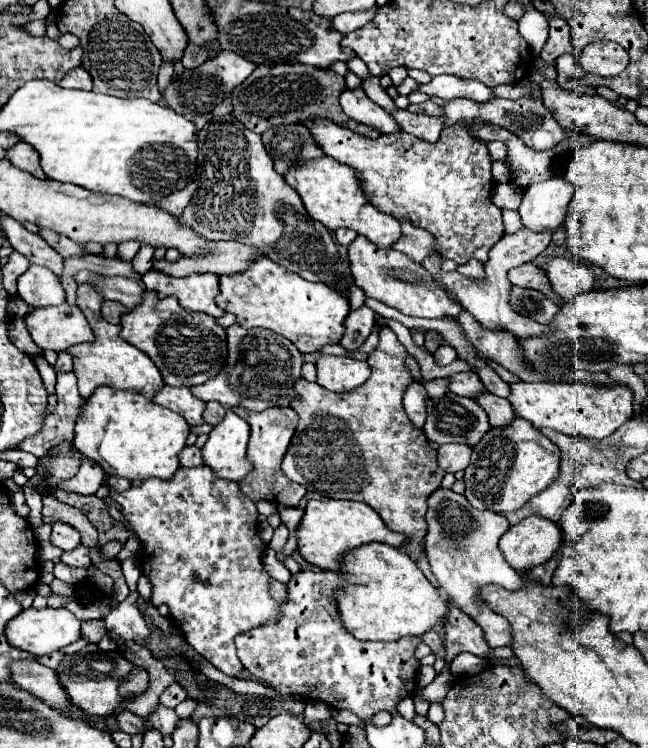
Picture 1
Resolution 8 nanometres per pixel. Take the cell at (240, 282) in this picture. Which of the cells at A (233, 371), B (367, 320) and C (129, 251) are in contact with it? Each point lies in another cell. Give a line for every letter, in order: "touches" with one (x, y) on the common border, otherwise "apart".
A: touches (274, 332)
B: touches (344, 326)
C: apart

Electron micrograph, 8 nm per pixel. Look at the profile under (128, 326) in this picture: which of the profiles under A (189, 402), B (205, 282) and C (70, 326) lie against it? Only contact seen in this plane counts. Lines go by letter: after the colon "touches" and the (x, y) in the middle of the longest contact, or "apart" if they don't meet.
A: touches (178, 386)
B: touches (180, 304)
C: apart

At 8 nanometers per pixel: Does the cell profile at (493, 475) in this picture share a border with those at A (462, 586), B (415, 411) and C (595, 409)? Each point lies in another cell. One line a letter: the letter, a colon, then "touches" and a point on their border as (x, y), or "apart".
A: touches (480, 509)
B: apart
C: touches (528, 422)

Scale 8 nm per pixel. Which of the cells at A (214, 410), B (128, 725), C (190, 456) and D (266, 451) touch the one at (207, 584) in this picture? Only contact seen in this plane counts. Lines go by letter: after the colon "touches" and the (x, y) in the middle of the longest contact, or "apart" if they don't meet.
A: touches (222, 418)
B: apart
C: touches (196, 466)
D: touches (245, 456)

